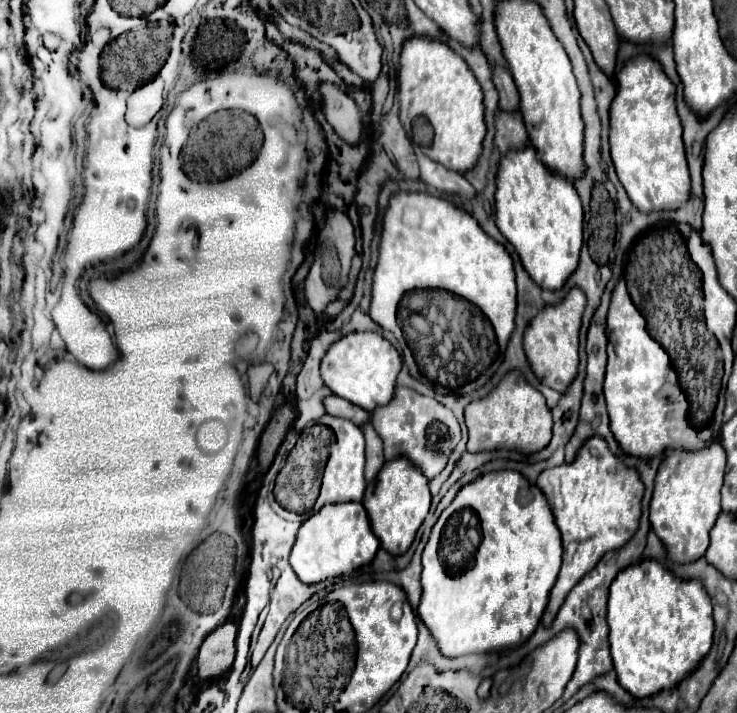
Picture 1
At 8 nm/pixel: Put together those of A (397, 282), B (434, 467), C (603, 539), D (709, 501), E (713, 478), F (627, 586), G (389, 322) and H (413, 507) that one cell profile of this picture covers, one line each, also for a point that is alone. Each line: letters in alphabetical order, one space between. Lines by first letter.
A G
B
C
D E
F
H

